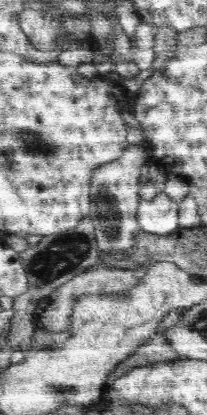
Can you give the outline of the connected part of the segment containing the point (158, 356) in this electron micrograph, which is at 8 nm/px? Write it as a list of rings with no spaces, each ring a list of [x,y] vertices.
[[[158,331],[149,340],[136,348],[123,362],[120,362],[108,374],[107,383],[110,385],[119,377],[128,373],[131,369],[140,366],[151,366],[157,363],[168,363],[180,360],[178,354],[172,349],[165,333]]]

